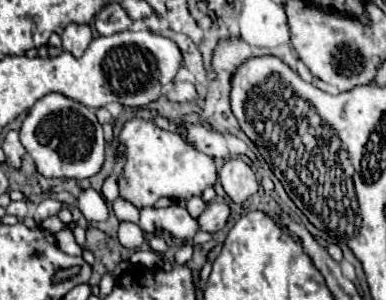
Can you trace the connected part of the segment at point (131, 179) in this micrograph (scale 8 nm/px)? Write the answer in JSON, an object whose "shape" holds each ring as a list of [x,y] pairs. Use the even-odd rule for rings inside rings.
{"shape":[[[133,117],[123,123],[117,135],[117,155],[125,155],[123,173],[119,175],[119,197],[133,203],[137,209],[151,207],[157,199],[189,199],[201,195],[217,181],[215,161],[183,141],[181,135],[163,131],[151,121]]]}

